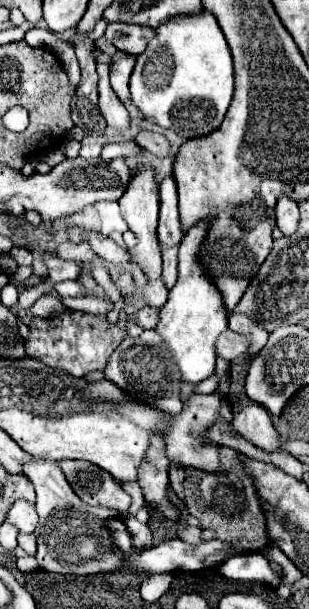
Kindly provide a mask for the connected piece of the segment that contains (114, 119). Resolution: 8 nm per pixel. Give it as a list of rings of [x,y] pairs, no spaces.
[[[99,61],[97,73],[99,73],[99,109],[101,109],[101,115],[105,117],[109,127],[113,127],[119,133],[125,133],[129,129],[129,113],[121,105],[119,97],[113,93],[111,85],[109,85],[109,65]]]

